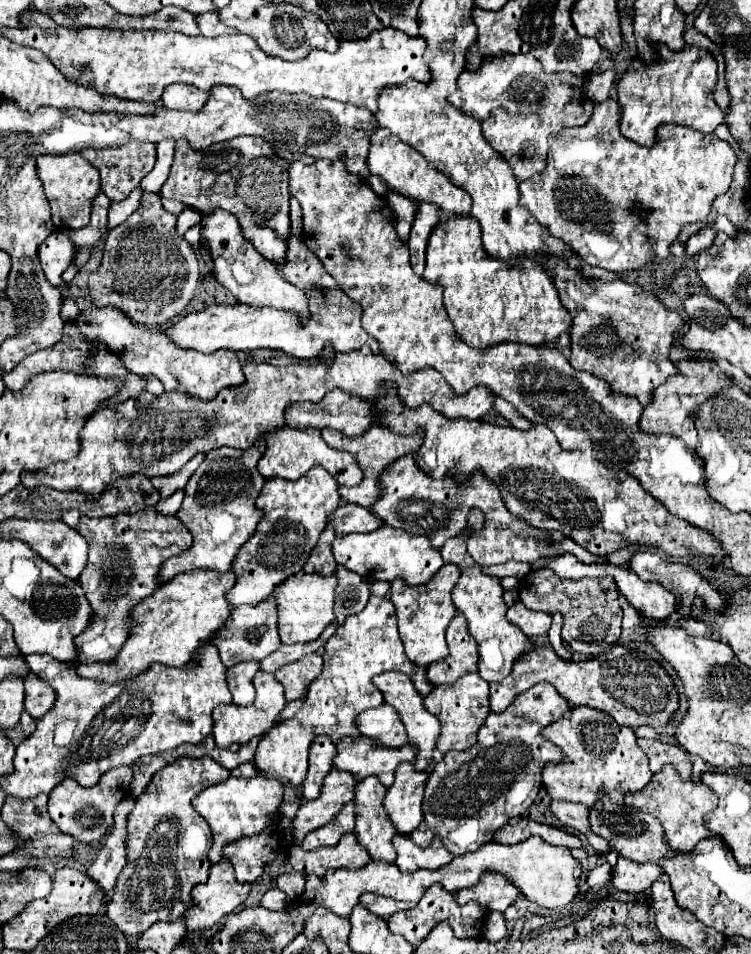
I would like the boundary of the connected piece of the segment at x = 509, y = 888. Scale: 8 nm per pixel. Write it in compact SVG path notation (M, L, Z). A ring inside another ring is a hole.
M484 874L484 878L480 878L476 886L460 890L456 894L456 900L458 904L476 900L488 912L492 910L504 912L510 904L514 904L518 894L520 892L516 890L516 886L512 886L512 882L506 882L502 874Z

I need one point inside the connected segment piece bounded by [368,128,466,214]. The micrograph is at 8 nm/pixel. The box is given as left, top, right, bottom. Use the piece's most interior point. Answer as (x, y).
(409, 174)

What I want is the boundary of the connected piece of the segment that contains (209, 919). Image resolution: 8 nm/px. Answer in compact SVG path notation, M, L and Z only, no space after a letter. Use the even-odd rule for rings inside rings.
M224 856L220 864L210 868L206 884L192 890L194 908L186 912L188 930L204 930L214 926L220 918L238 910L252 890L252 884L242 884L234 878L230 860Z

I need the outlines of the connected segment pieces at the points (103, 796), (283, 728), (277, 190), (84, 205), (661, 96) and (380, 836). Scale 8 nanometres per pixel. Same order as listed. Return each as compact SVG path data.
M120 766L114 768L110 772L106 772L100 782L92 788L84 788L80 786L76 780L66 778L64 782L60 782L60 786L56 786L50 792L50 800L48 800L48 814L52 818L52 822L66 834L72 834L74 840L78 842L98 842L104 834L108 834L110 826L114 824L112 814L116 804L128 794L130 790L130 782L132 782L132 768L130 766Z
M370 596L366 608L354 616L348 616L336 634L326 642L322 674L312 682L302 708L294 718L264 734L258 744L254 764L266 778L290 782L298 800L302 800L302 782L306 778L308 752L314 738L328 736L334 744L340 742L340 738L360 738L362 734L356 726L358 714L368 708L376 708L382 702L382 694L374 688L372 676L388 670L398 670L412 676L416 672L416 664L412 664L404 654L404 644L398 636L396 614L390 598Z
M238 136L220 146L208 150L192 150L186 140L176 140L176 152L172 162L172 174L176 178L192 180L188 184L164 184L160 196L172 198L198 210L200 214L212 214L216 208L224 208L236 214L242 234L254 244L254 248L270 262L282 264L286 258L286 240L290 236L288 214L288 162L280 158L274 148L256 136Z
M80 152L64 154L64 156L38 156L36 158L36 172L44 184L46 198L52 208L52 220L56 228L82 228L90 222L90 208L92 198L100 190L100 174L98 170L88 164Z
M656 46L656 52L658 60L654 64L644 64L634 58L616 82L618 104L622 110L622 134L640 146L652 146L656 128L661 123L684 125L704 134L714 132L716 126L724 122L724 114L712 98L716 86L714 56L696 46L684 46L680 52L668 50L668 46Z
M376 776L364 778L364 782L356 784L356 836L358 842L370 852L372 860L384 860L394 862L396 852L392 846L392 838L398 834L398 830L392 826L392 820L388 818L382 800L384 800L386 788Z

